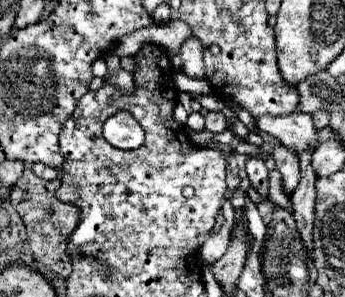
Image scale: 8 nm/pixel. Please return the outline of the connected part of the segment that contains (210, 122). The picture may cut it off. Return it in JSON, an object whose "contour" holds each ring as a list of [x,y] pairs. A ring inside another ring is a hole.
{"contour":[[[207,113],[205,115],[205,121],[207,121],[205,127],[211,133],[223,133],[227,129],[227,121],[225,121],[225,117],[221,113]]]}

